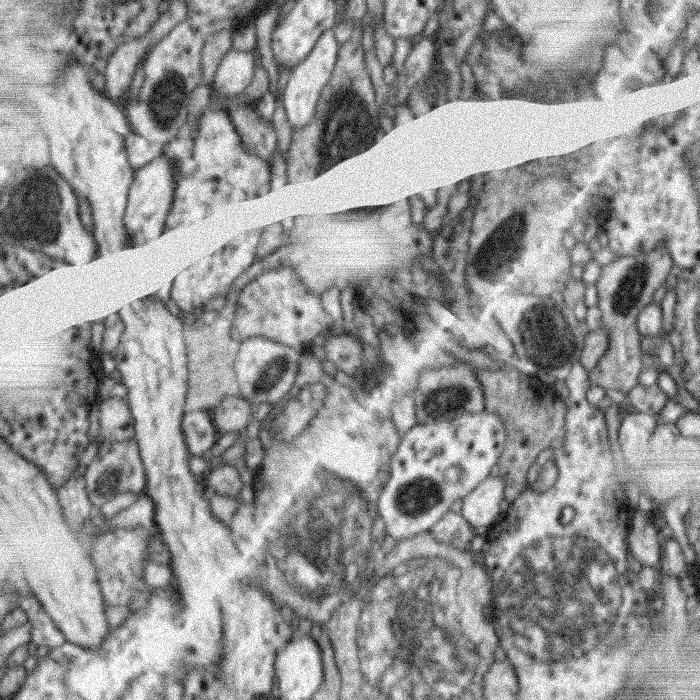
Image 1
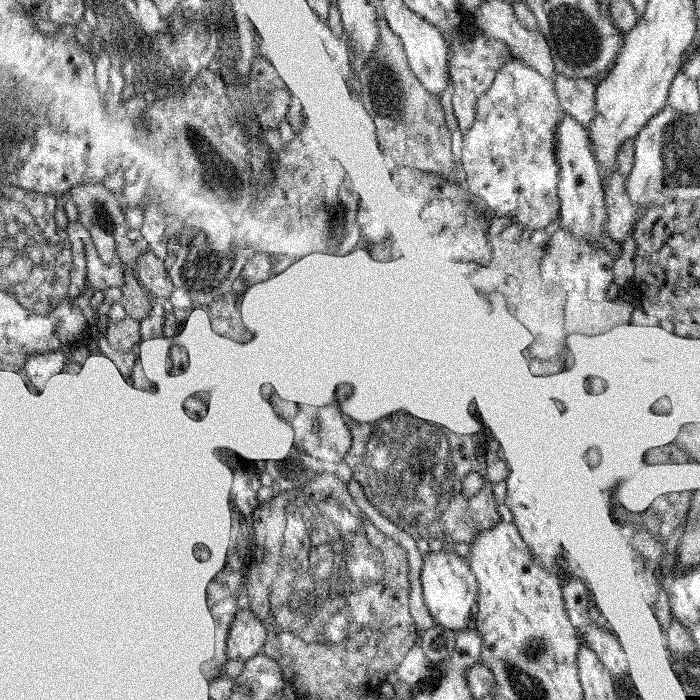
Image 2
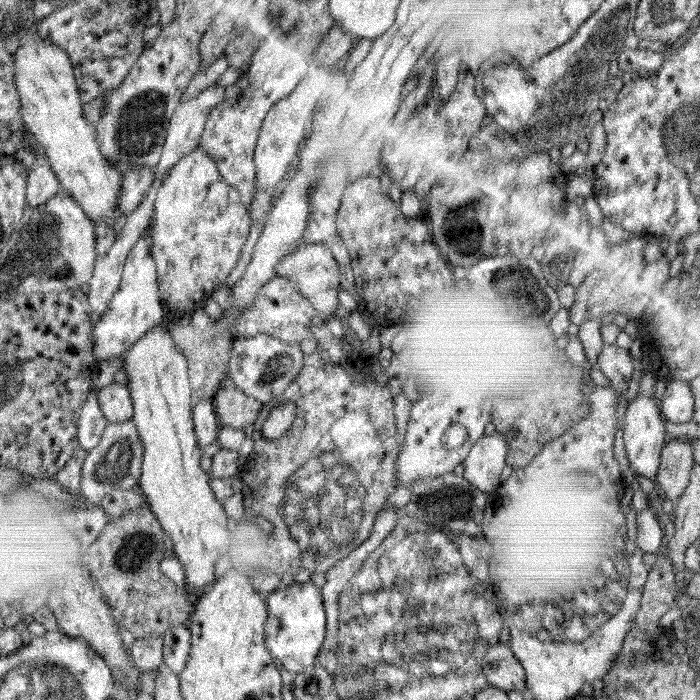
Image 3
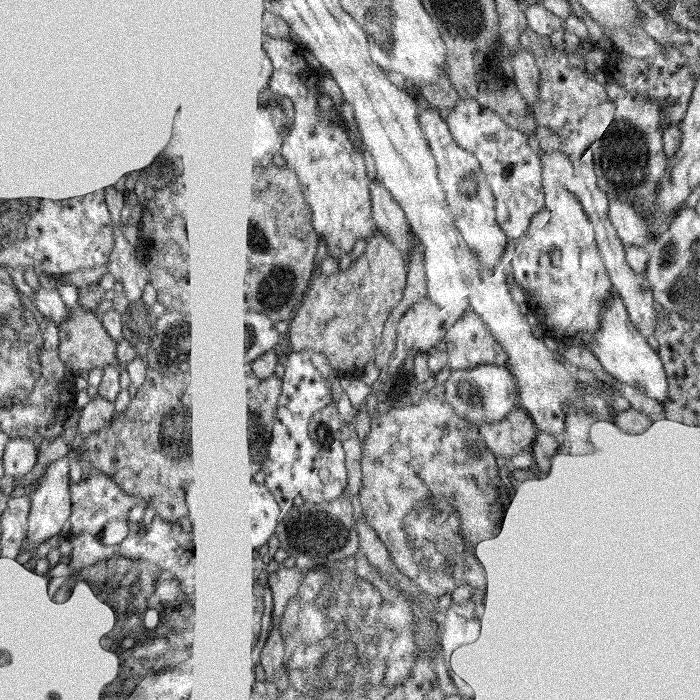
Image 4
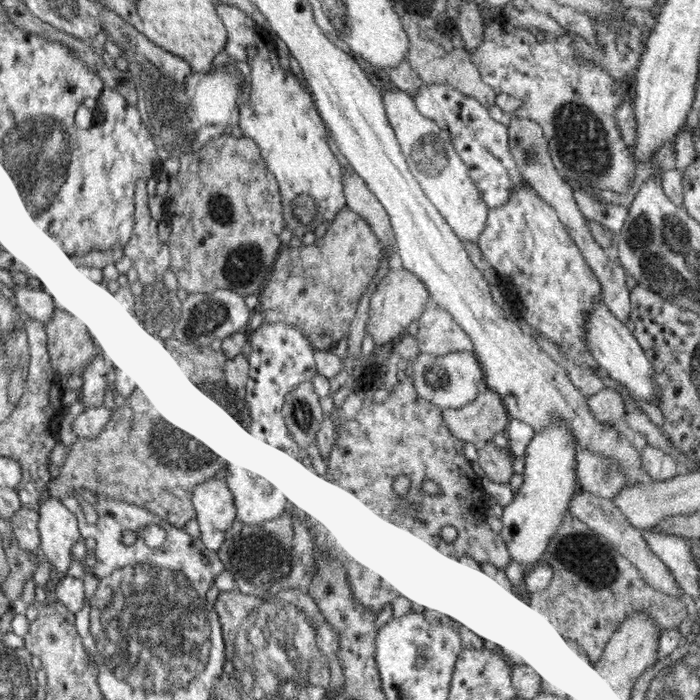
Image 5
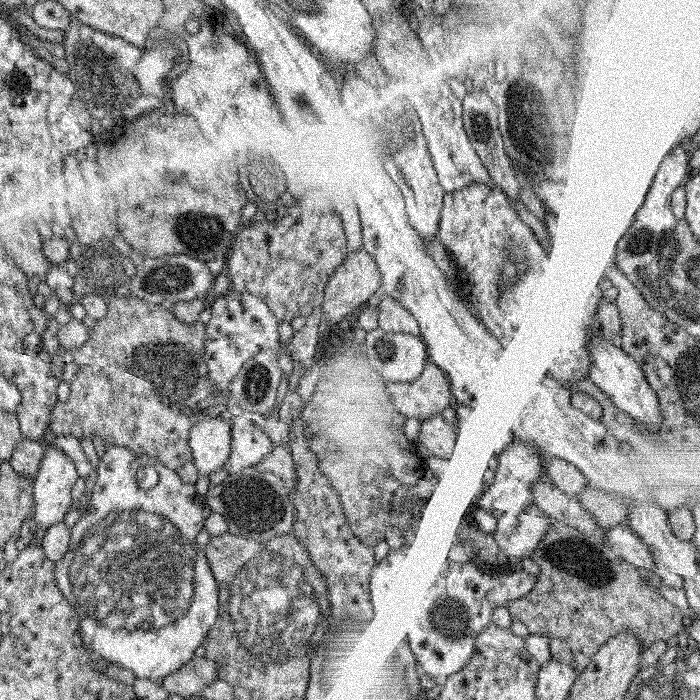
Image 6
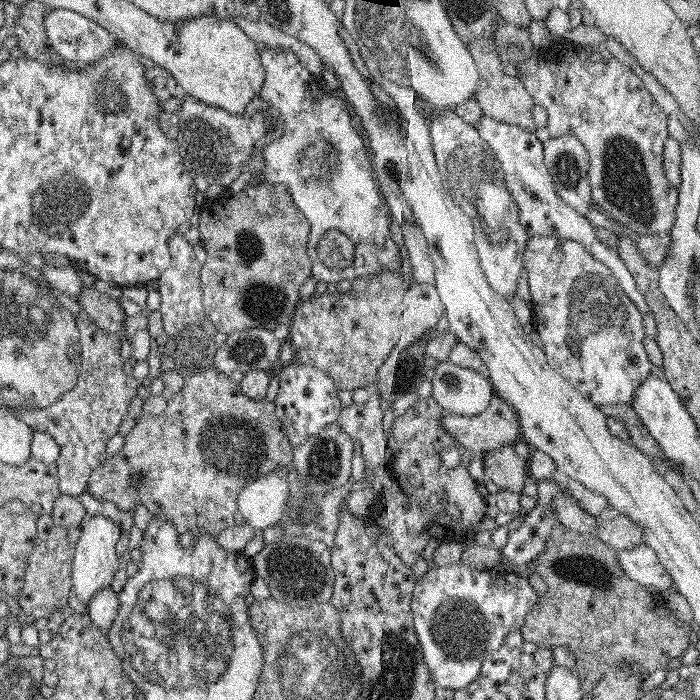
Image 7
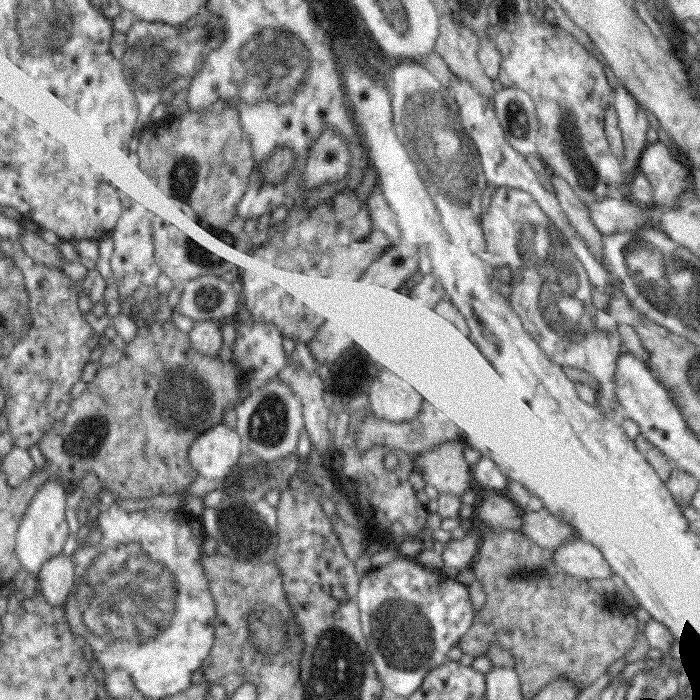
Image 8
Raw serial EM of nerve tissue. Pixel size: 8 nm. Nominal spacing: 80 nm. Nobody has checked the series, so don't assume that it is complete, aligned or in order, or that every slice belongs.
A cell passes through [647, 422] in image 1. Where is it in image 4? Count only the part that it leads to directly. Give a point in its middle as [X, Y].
[51, 509]

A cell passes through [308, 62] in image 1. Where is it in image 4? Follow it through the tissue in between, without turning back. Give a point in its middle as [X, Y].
[476, 212]

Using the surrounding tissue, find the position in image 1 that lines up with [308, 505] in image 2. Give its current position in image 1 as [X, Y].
[433, 569]

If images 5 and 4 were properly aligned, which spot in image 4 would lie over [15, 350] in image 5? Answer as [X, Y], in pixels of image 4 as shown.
[26, 337]

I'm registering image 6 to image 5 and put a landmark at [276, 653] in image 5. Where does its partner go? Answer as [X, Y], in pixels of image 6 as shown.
[272, 595]

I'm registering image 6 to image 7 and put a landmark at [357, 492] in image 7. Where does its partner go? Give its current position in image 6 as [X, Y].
[285, 417]

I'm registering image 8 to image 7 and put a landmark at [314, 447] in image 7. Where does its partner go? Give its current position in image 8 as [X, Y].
[262, 404]

